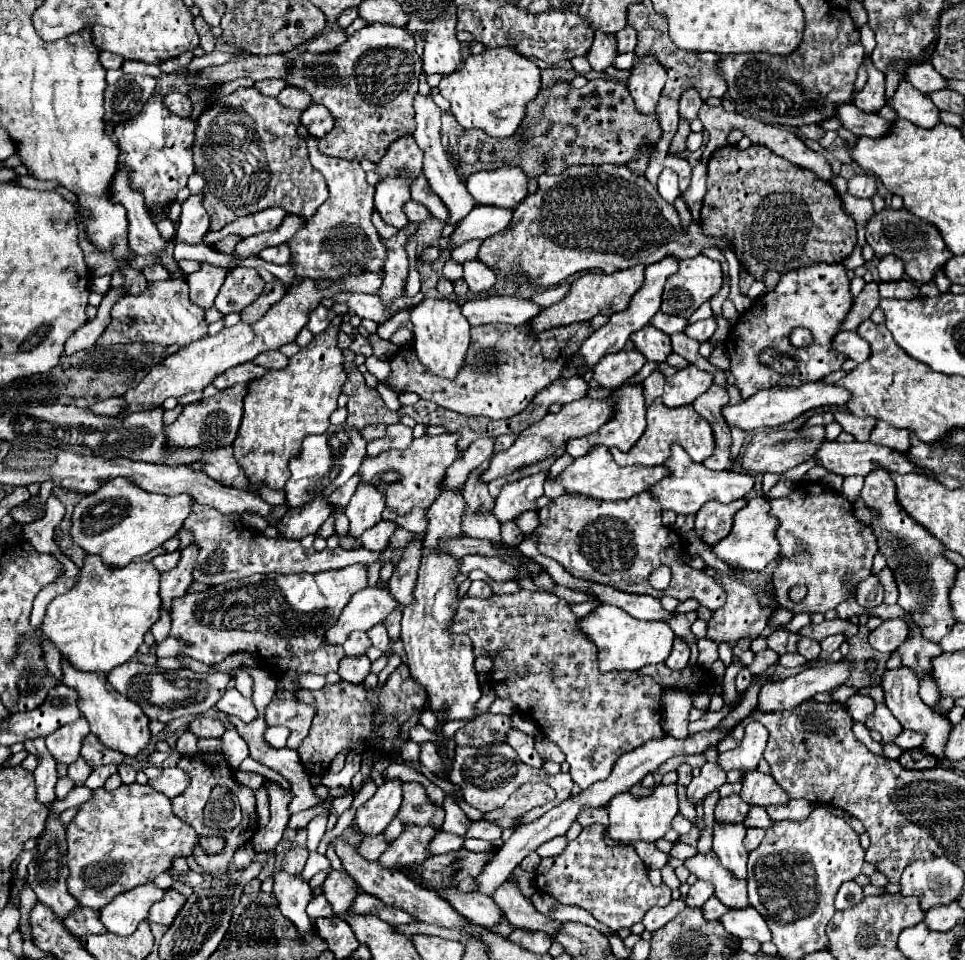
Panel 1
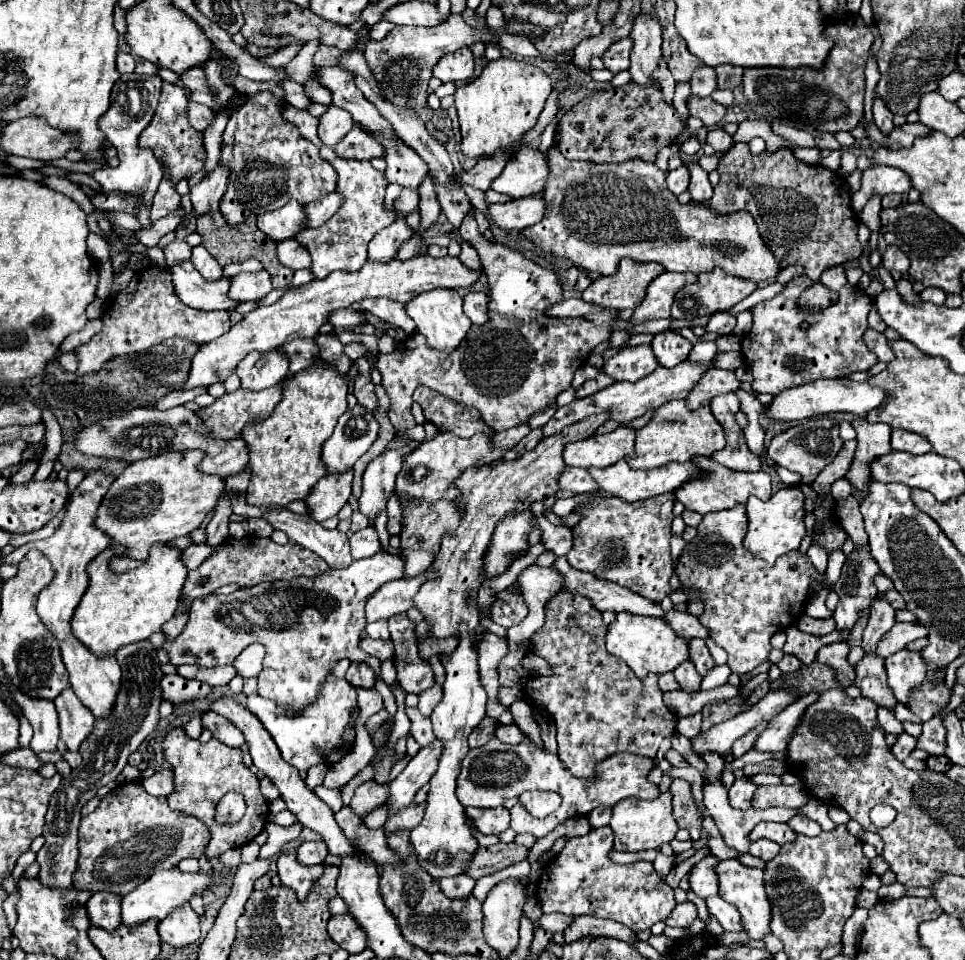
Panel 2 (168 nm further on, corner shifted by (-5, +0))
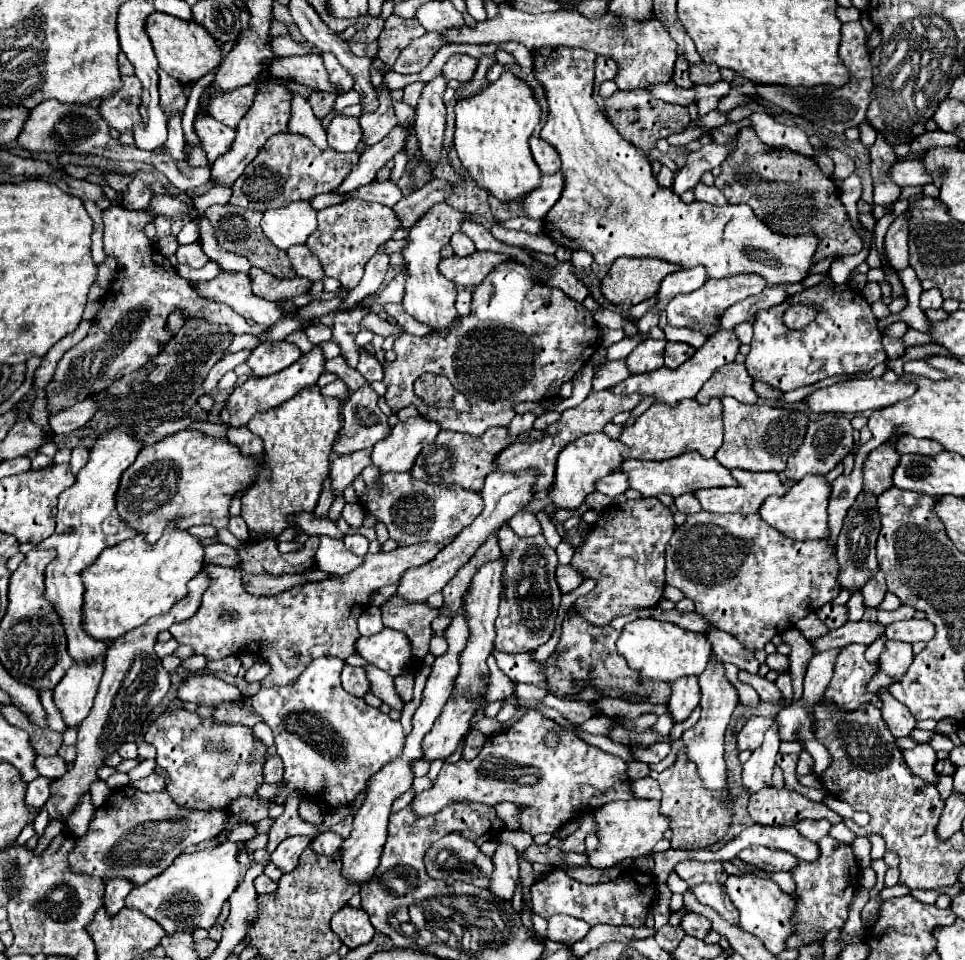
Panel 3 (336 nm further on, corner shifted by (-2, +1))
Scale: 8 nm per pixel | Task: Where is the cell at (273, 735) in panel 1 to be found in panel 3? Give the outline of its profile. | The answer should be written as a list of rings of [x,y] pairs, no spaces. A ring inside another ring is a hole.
[[[322,656],[310,662],[310,666],[298,676],[294,686],[262,688],[250,698],[254,712],[262,718],[264,724],[272,728],[276,752],[284,760],[284,780],[288,782],[288,786],[276,796],[278,804],[284,804],[290,790],[304,790],[306,796],[324,806],[352,804],[356,794],[364,790],[366,782],[404,750],[402,724],[398,720],[392,720],[388,714],[382,714],[378,708],[368,706],[362,698],[348,694],[340,682],[342,668],[344,660],[340,660],[338,656]]]

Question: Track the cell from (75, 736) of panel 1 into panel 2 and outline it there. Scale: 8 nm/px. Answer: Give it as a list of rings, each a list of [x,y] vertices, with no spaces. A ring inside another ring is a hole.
[[[65,689],[53,703],[59,713],[61,739],[67,743],[69,751],[77,751],[83,739],[91,733],[95,717],[87,711],[87,707],[83,707],[71,689]]]

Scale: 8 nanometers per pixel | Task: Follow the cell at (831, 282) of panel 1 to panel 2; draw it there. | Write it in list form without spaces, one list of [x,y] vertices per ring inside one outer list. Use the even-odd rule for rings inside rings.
[[[843,267],[825,269],[819,283],[833,287],[839,293],[839,301],[823,311],[809,313],[797,307],[797,297],[813,285],[813,281],[803,275],[787,283],[787,289],[771,301],[757,303],[753,313],[753,327],[743,337],[741,351],[751,367],[755,377],[753,389],[757,393],[777,395],[785,389],[823,379],[823,377],[847,377],[855,371],[869,371],[877,363],[877,355],[867,349],[863,343],[863,333],[867,331],[867,315],[871,311],[871,297],[849,285]],[[803,323],[809,323],[809,329],[801,329]]]

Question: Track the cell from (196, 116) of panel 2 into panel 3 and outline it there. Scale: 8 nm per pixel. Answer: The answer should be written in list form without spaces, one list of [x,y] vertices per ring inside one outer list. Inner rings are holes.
[[[196,116],[194,120],[196,134],[202,142],[202,148],[208,156],[208,162],[212,164],[220,154],[230,150],[230,144],[234,140],[234,128],[228,128],[214,120],[212,116]]]

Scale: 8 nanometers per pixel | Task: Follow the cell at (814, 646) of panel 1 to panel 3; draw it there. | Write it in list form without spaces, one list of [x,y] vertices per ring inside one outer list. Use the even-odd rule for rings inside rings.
[[[848,644],[840,650],[836,658],[836,668],[828,690],[824,692],[824,702],[834,702],[840,710],[856,710],[866,702],[880,708],[876,694],[866,694],[866,684],[876,672],[876,664],[864,658],[866,646]]]

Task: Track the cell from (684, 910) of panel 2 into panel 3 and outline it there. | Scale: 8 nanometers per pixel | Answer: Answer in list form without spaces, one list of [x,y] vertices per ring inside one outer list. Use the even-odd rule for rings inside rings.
[[[686,912],[686,914],[682,914],[682,922],[680,922],[680,926],[684,928],[686,934],[696,936],[696,938],[704,938],[706,932],[710,930],[710,922],[708,922],[704,916],[694,914],[694,912]]]

